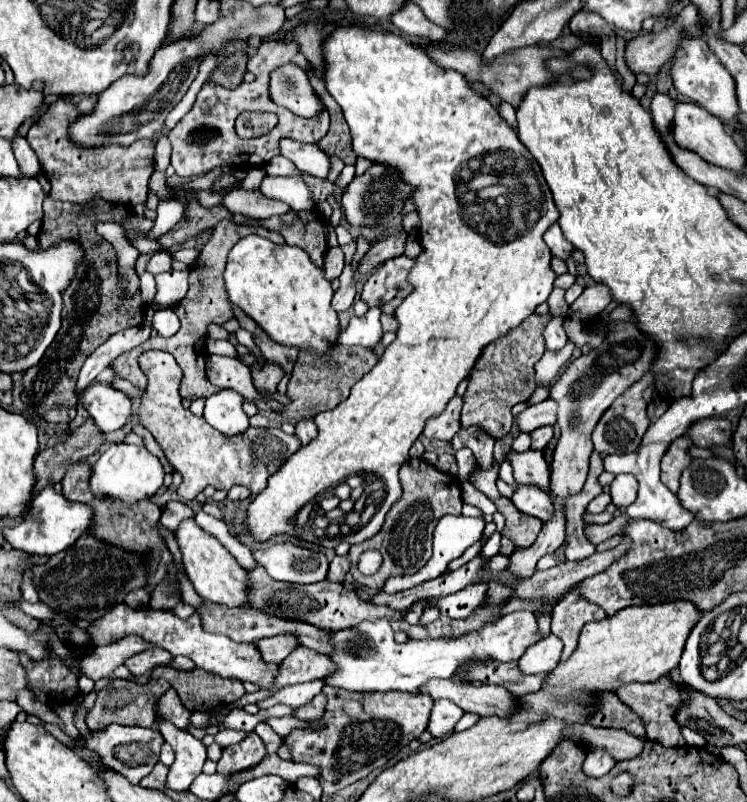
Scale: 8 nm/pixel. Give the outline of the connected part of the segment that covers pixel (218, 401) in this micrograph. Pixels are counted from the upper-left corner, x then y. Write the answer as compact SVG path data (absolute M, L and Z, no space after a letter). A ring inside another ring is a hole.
M218 390L216 394L206 398L204 418L210 426L224 432L226 436L234 436L248 428L248 416L242 410L244 396L236 390Z

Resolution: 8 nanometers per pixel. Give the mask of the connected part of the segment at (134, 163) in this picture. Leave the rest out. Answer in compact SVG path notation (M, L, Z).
M56 100L48 106L44 116L40 116L38 122L32 124L28 130L28 144L38 154L38 160L44 168L46 178L50 180L52 188L48 196L52 200L64 200L74 204L84 204L92 200L94 196L100 196L108 202L120 202L120 204L144 204L148 194L148 178L152 174L154 166L154 148L156 140L136 140L130 146L106 146L106 148L80 148L66 140L66 126L72 116L78 116L80 112L72 108L64 100Z

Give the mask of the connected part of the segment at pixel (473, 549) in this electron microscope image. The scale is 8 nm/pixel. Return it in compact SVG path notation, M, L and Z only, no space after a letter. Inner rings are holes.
M480 541L473 544L473 546L470 546L470 548L468 548L468 550L458 558L458 560L452 560L452 564L448 564L448 570L456 570L458 566L464 566L466 562L470 562L470 560L472 560L480 550L482 550L482 547L483 543Z

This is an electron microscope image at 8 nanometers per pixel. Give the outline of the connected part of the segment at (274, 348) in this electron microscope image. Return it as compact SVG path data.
M234 306L234 316L236 316L236 320L240 322L242 328L246 328L246 330L252 332L252 336L254 336L256 344L260 346L262 354L264 354L270 362L278 364L286 374L290 374L292 368L294 368L294 364L296 364L296 358L298 358L296 348L284 348L284 346L276 344L256 322L252 322L252 318L248 318L248 316L246 316L240 308L236 308L236 306Z

